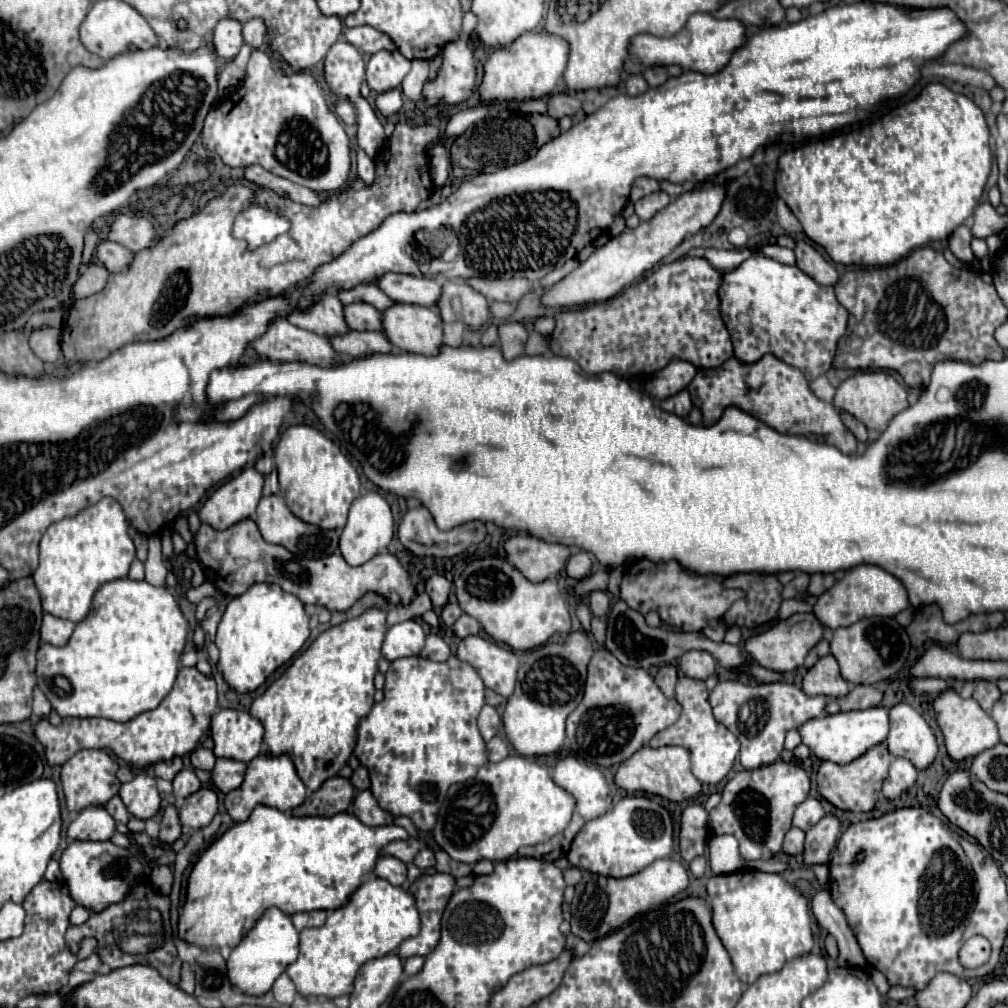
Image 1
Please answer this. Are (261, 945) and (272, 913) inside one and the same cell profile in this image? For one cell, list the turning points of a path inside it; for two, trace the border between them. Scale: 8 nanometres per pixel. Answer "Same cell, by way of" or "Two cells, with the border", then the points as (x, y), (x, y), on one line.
Same cell, by way of (264, 944), (275, 923)

